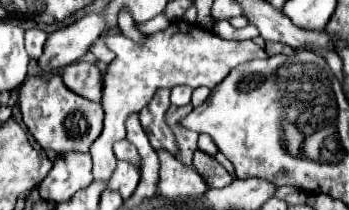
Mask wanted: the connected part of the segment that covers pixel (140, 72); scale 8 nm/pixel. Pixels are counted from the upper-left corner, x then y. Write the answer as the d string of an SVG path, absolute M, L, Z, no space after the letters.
M175 21L169 25L169 29L149 35L143 47L131 43L131 39L123 35L103 33L103 41L105 47L109 47L116 57L108 65L105 75L105 89L103 89L105 127L91 145L93 177L95 181L101 183L107 183L115 171L117 157L113 155L113 143L125 139L127 115L131 111L141 111L151 101L151 95L159 87L171 89L175 85L189 85L195 89L199 85L207 85L209 89L213 89L217 83L225 79L225 75L233 67L259 57L267 57L267 53L255 41L227 41L187 21Z

